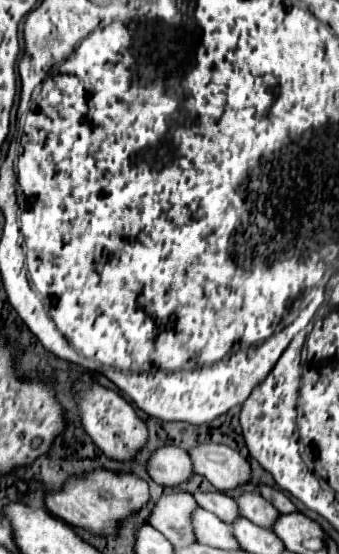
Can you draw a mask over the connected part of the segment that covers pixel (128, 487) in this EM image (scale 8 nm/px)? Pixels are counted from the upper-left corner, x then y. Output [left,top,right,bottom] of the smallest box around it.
[45,468,149,534]

